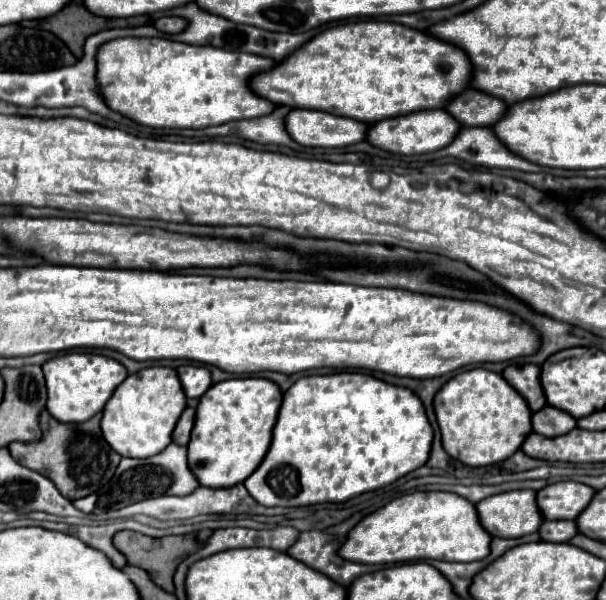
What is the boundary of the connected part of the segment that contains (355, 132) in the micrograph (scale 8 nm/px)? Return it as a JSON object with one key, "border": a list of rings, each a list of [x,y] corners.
{"border":[[[293,109],[287,115],[287,131],[307,147],[349,147],[367,139],[369,125],[325,111]]]}

